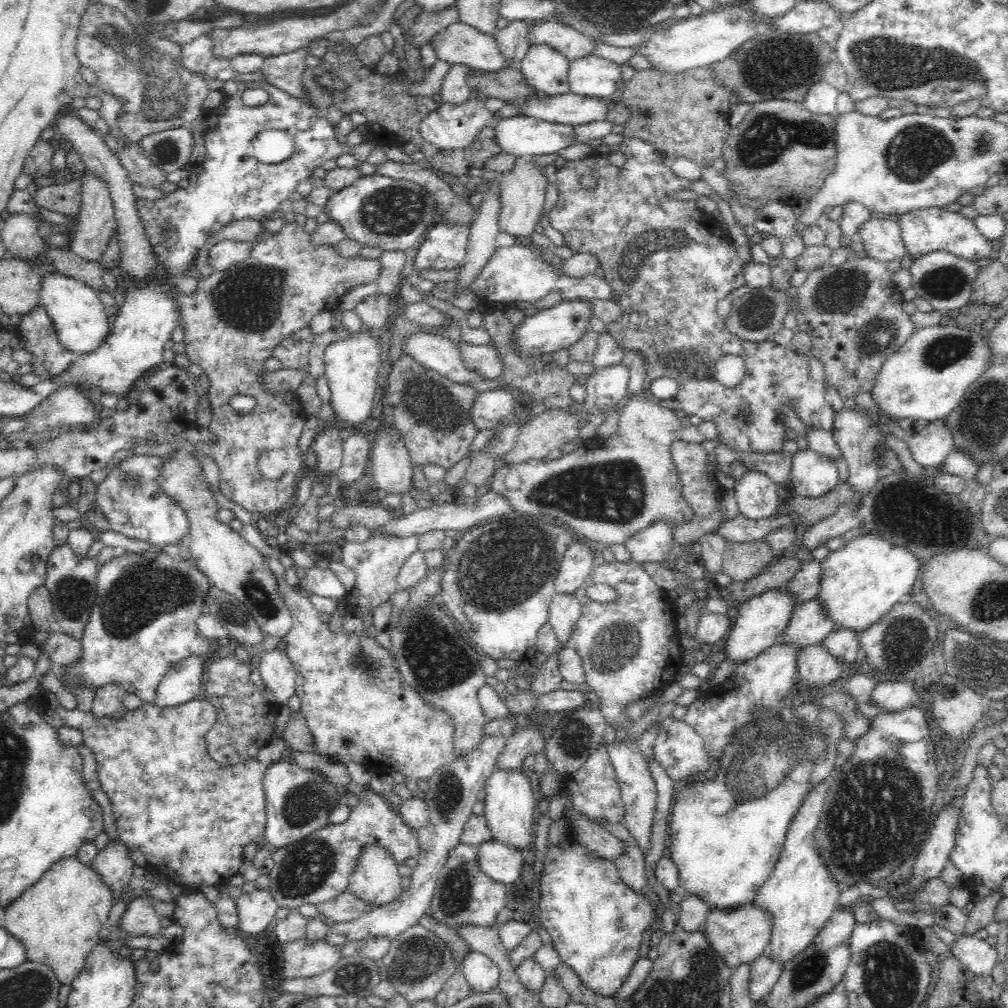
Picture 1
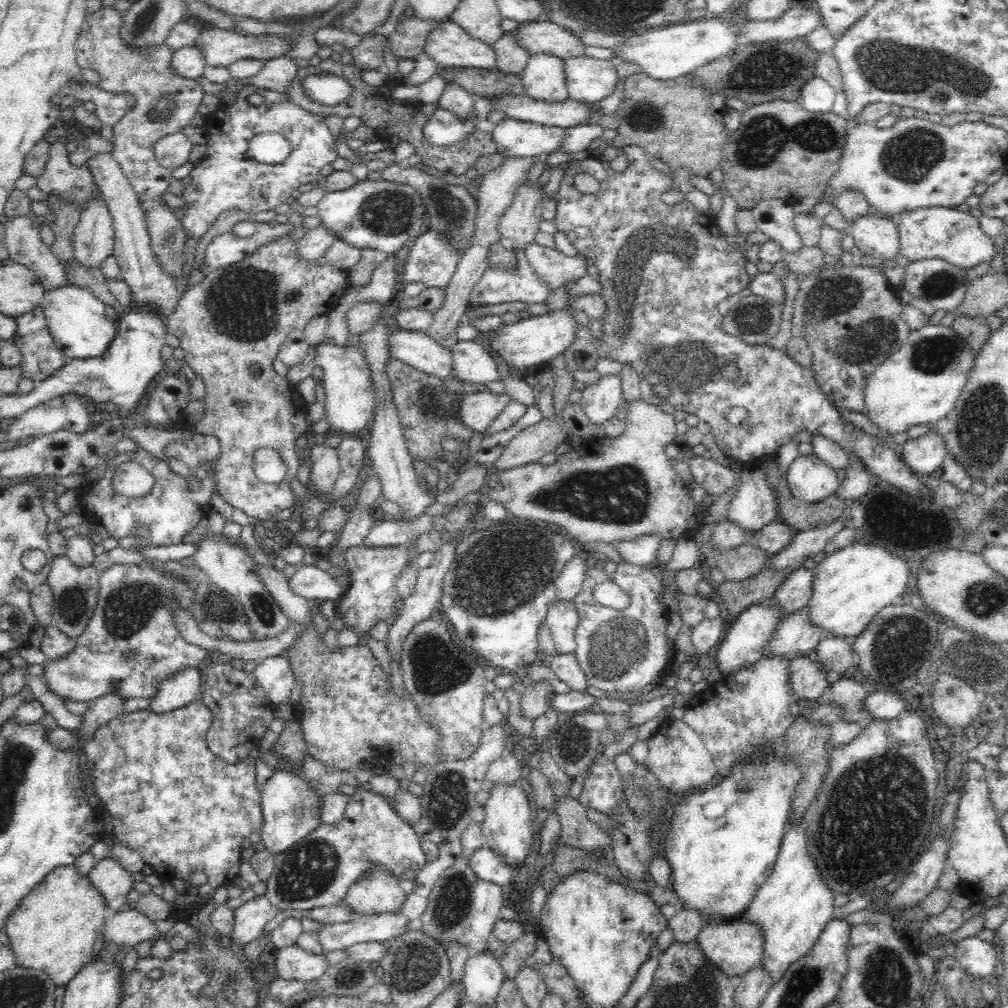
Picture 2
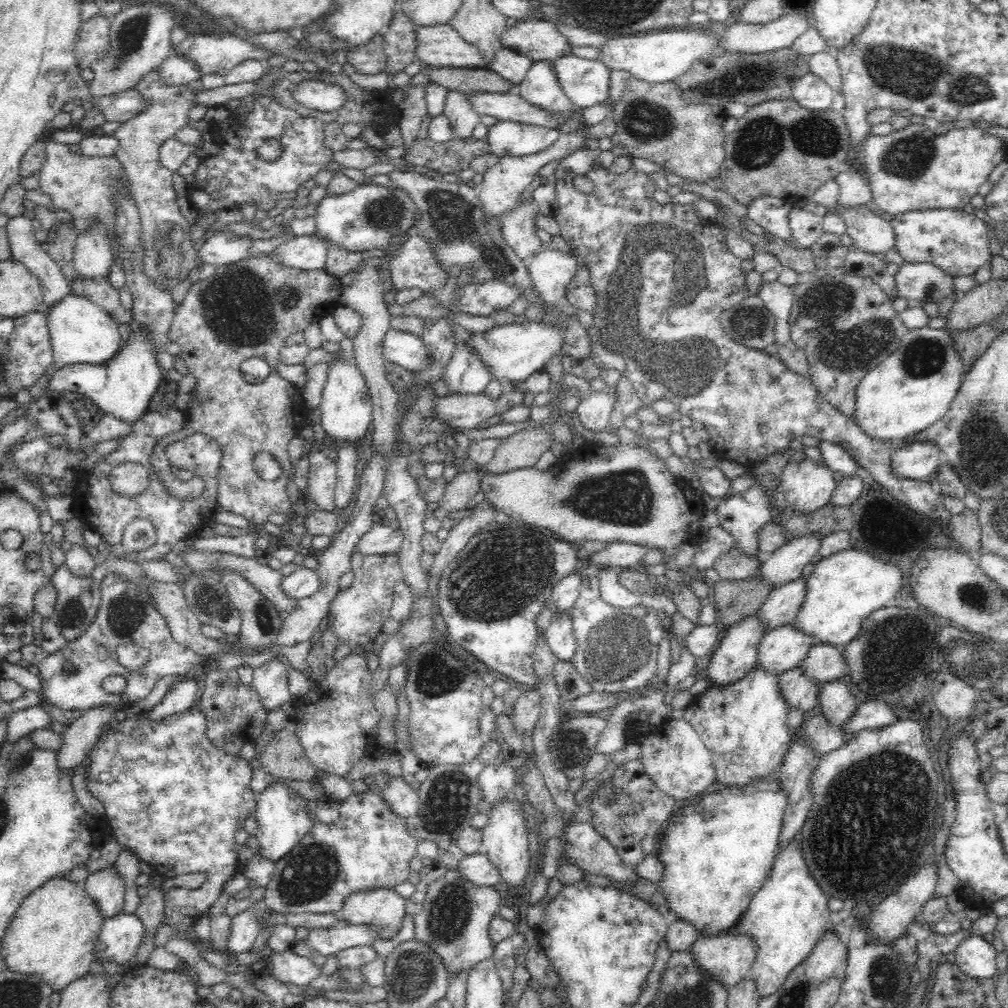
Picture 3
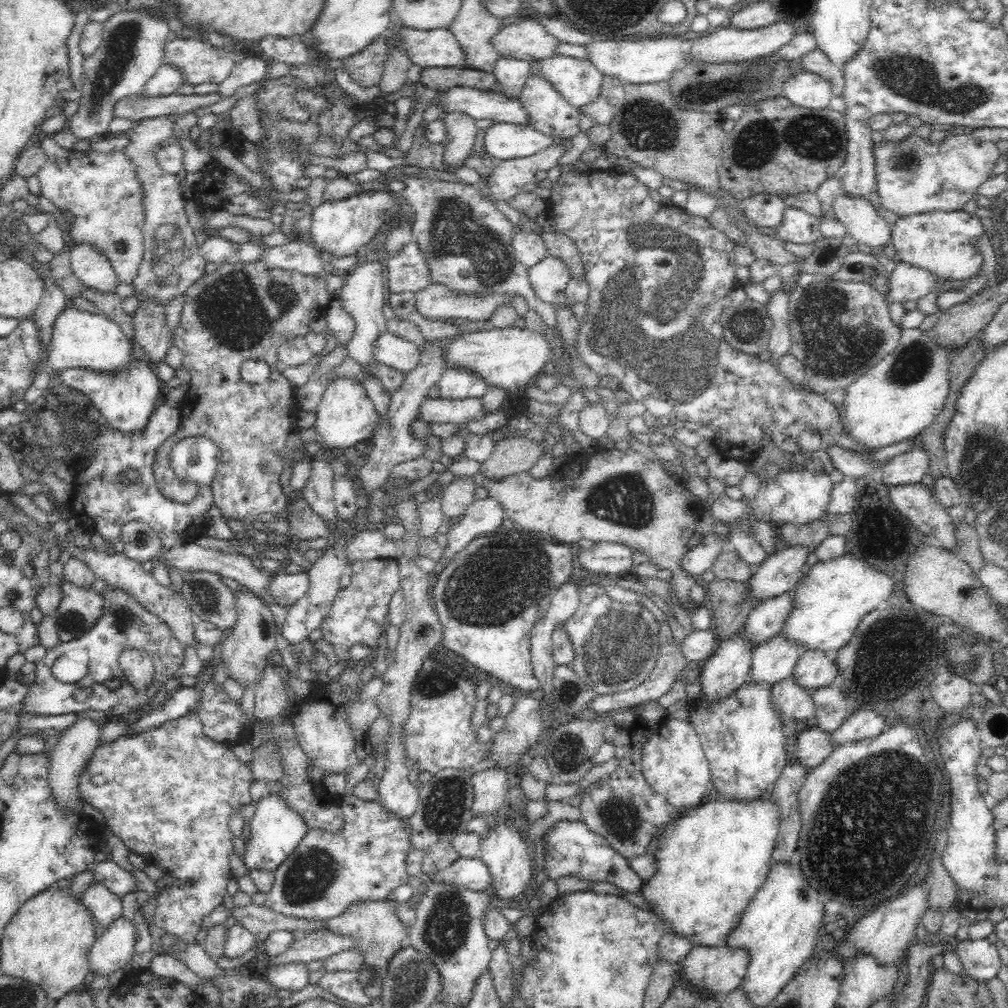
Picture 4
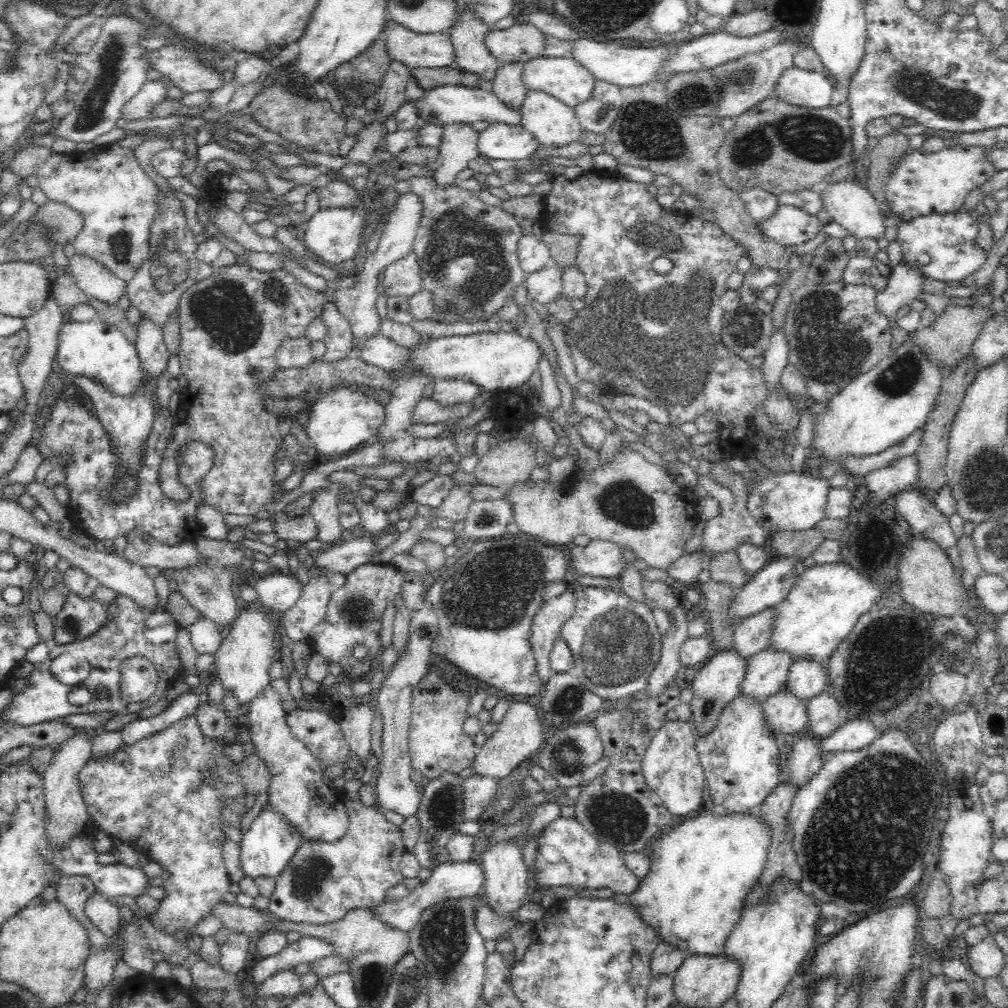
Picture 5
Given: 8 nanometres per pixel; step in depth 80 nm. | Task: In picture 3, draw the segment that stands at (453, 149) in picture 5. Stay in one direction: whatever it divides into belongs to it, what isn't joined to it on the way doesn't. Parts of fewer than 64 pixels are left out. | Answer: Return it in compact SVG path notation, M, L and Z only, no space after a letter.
M448 90L443 112L451 120L456 139L471 138L473 136L472 130L481 118L481 115L472 108L465 93L457 90Z

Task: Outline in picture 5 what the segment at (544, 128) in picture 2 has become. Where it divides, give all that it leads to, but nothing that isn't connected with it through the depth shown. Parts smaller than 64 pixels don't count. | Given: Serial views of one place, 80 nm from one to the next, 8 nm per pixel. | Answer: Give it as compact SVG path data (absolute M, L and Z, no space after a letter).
M521 123L490 124L478 138L478 151L494 160L528 160L543 146Z

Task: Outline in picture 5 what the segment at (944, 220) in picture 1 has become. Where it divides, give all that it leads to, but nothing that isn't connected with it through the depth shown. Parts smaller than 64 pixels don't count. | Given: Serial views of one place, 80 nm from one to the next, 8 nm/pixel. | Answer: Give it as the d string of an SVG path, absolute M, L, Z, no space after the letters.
M964 210L950 213L933 213L904 221L896 232L900 243L902 261L912 268L920 269L924 277L950 284L960 282L973 274L986 262L986 254L974 243L978 236L979 221Z

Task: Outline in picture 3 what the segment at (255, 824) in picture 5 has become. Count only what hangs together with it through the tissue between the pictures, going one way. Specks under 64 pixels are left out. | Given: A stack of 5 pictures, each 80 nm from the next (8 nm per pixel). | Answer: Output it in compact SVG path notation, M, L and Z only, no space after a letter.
M273 780L262 792L256 794L257 807L255 810L255 820L258 828L255 837L260 845L260 851L257 854L274 863L291 848L294 848L316 823L316 818L307 809L306 801L308 800L279 780Z

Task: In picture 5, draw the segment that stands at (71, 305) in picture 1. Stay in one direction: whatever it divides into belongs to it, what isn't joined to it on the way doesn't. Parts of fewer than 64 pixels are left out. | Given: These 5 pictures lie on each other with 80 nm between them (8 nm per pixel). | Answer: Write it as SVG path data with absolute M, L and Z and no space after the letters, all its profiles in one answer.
M72 318L62 322L58 330L55 369L60 376L75 374L87 376L96 382L101 382L114 394L130 394L138 392L138 386L145 376L141 366L135 343L130 342L124 333L113 324L106 324L102 319L91 321L76 321Z

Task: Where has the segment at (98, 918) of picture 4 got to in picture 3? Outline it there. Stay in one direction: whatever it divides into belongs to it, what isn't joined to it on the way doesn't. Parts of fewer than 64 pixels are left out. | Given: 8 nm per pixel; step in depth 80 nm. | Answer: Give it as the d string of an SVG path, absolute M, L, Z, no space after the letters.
M114 866L103 867L90 873L83 885L86 895L98 905L104 918L125 912L125 882Z

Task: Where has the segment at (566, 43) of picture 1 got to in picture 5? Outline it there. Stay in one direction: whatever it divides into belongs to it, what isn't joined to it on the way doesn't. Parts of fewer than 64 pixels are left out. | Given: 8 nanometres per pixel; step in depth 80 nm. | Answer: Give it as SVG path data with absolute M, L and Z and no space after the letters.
M531 22L513 23L513 26L504 29L493 29L484 39L488 50L499 62L526 62L544 56L546 48L545 34Z

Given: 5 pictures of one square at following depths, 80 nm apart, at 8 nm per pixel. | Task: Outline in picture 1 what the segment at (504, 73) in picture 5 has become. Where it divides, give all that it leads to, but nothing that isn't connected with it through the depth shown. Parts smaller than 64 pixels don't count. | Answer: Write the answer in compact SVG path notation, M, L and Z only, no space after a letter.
M513 20L508 21L504 28L495 31L494 37L499 49L506 58L510 58L507 60L510 67L520 67L519 63L526 56L530 46L528 35L532 24L528 20Z

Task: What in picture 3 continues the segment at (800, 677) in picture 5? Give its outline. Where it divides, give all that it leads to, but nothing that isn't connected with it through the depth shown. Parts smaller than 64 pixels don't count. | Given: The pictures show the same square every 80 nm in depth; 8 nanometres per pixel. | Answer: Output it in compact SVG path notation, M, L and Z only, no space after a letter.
M818 642L810 648L808 656L801 661L806 676L816 683L824 684L846 678L848 661L844 659L844 648Z

